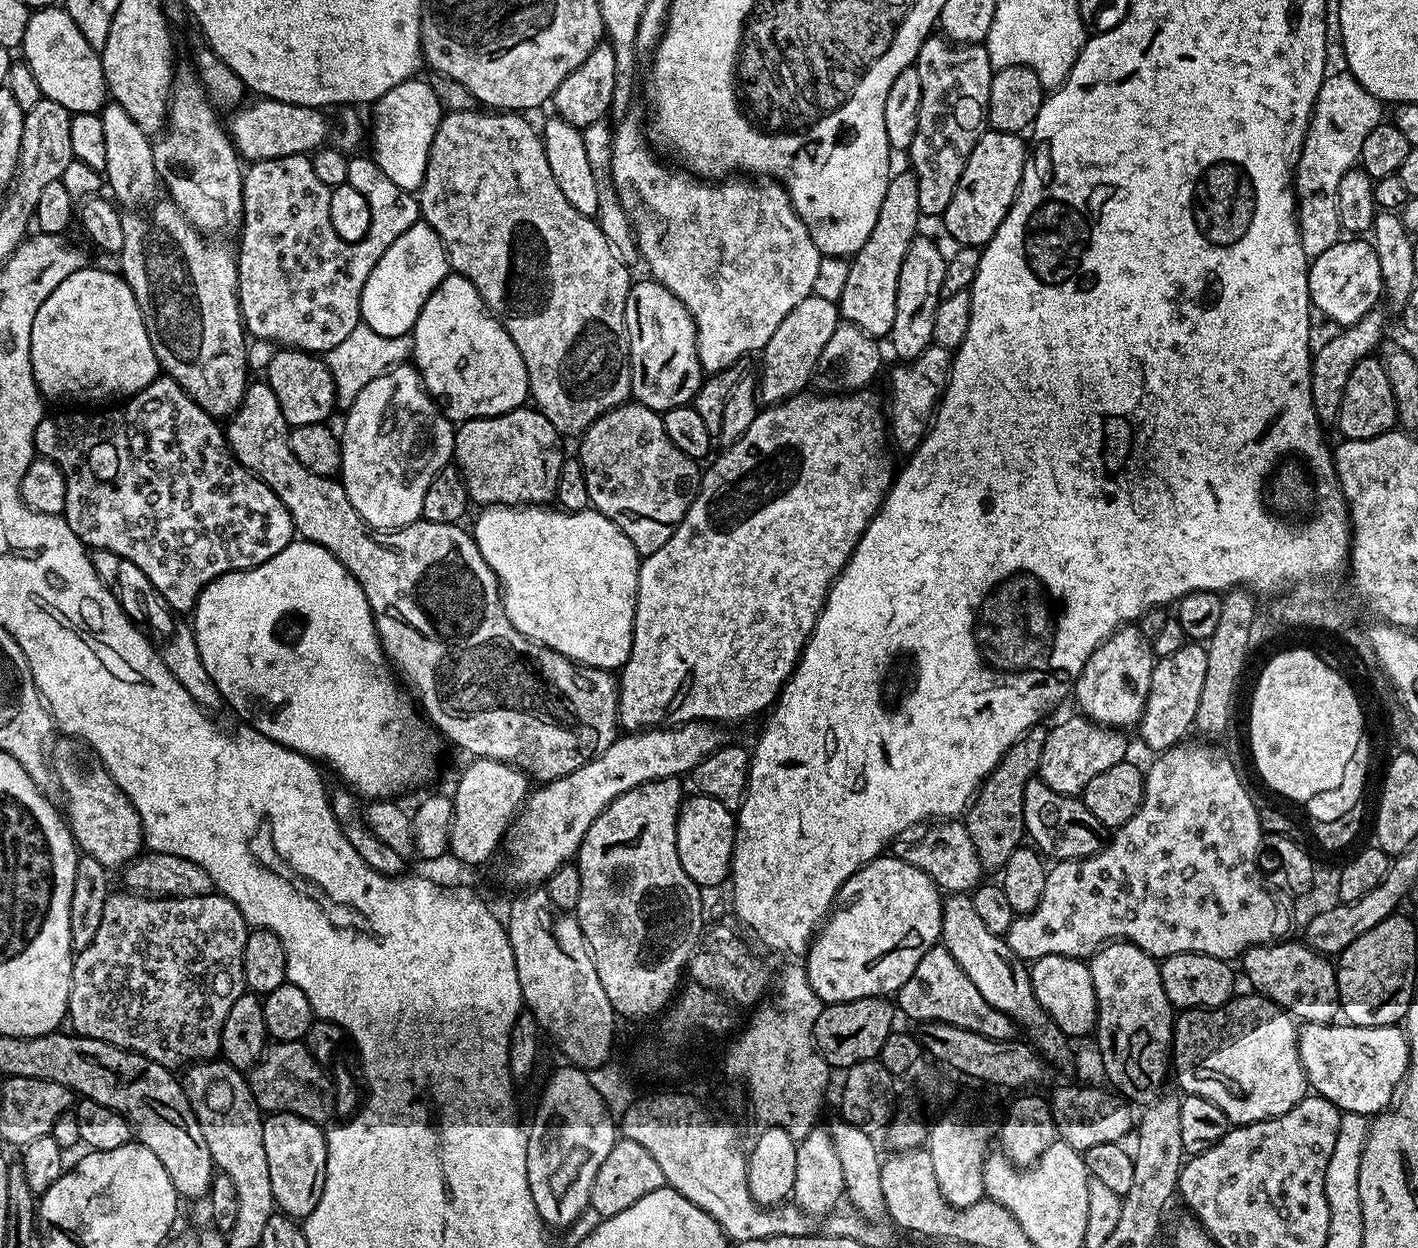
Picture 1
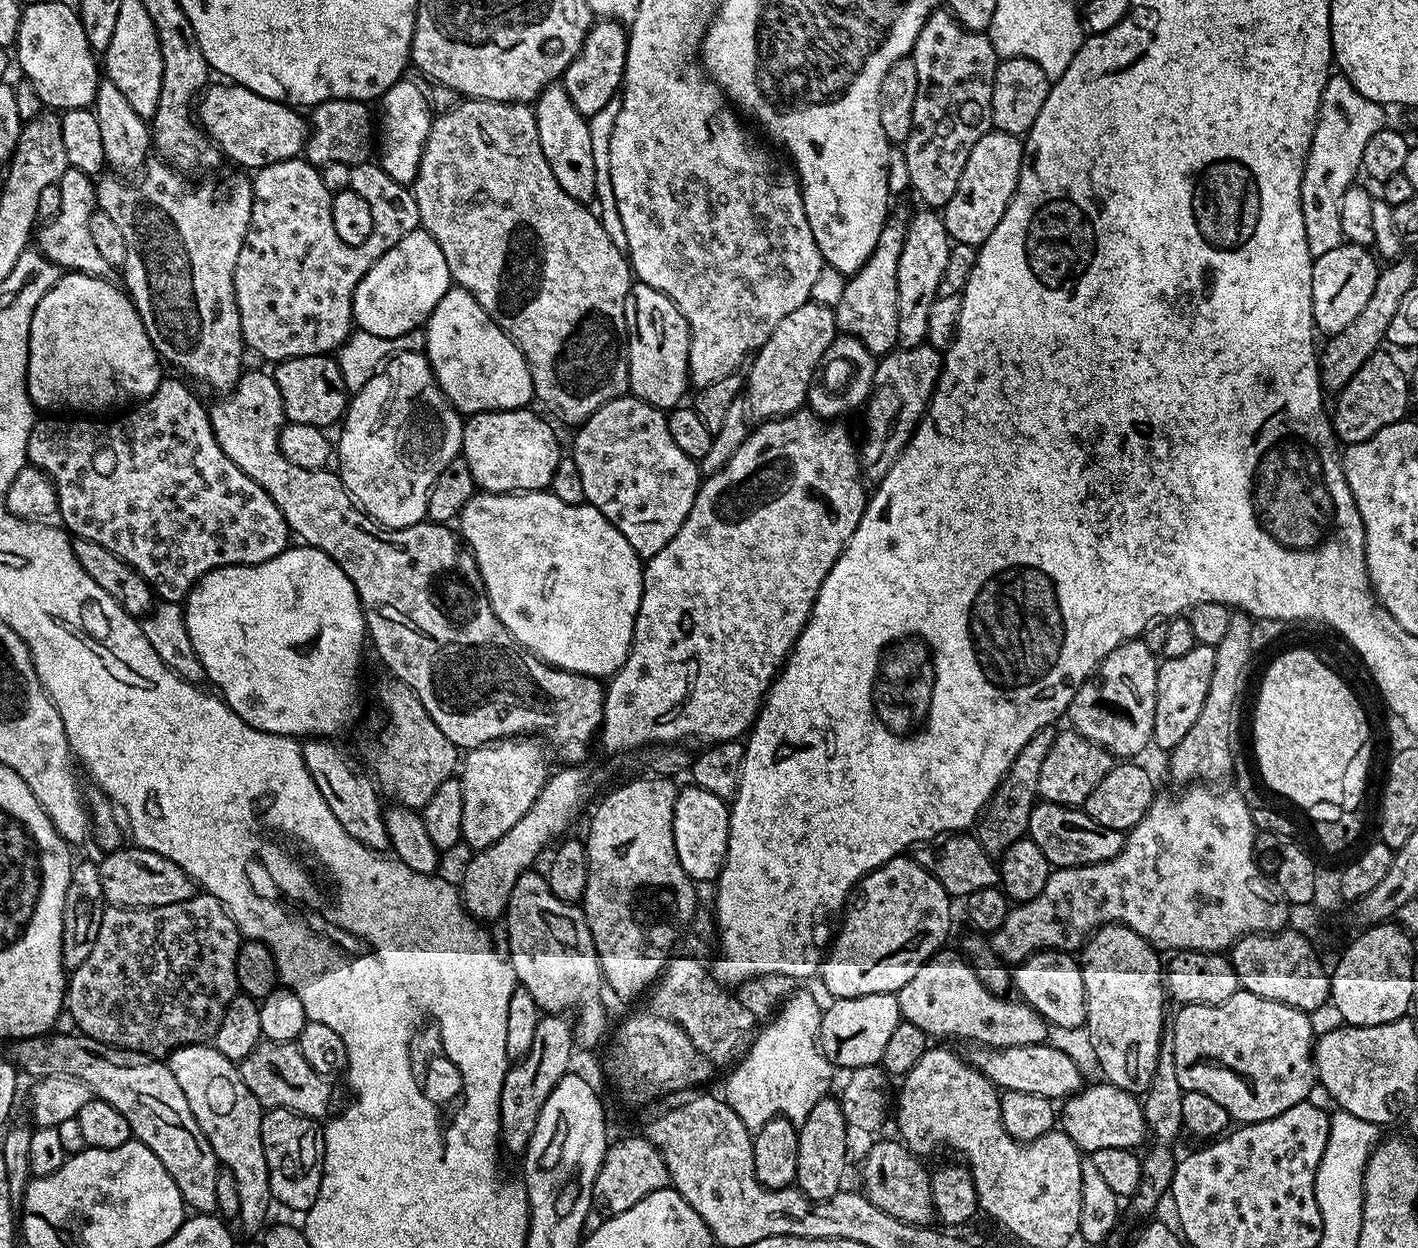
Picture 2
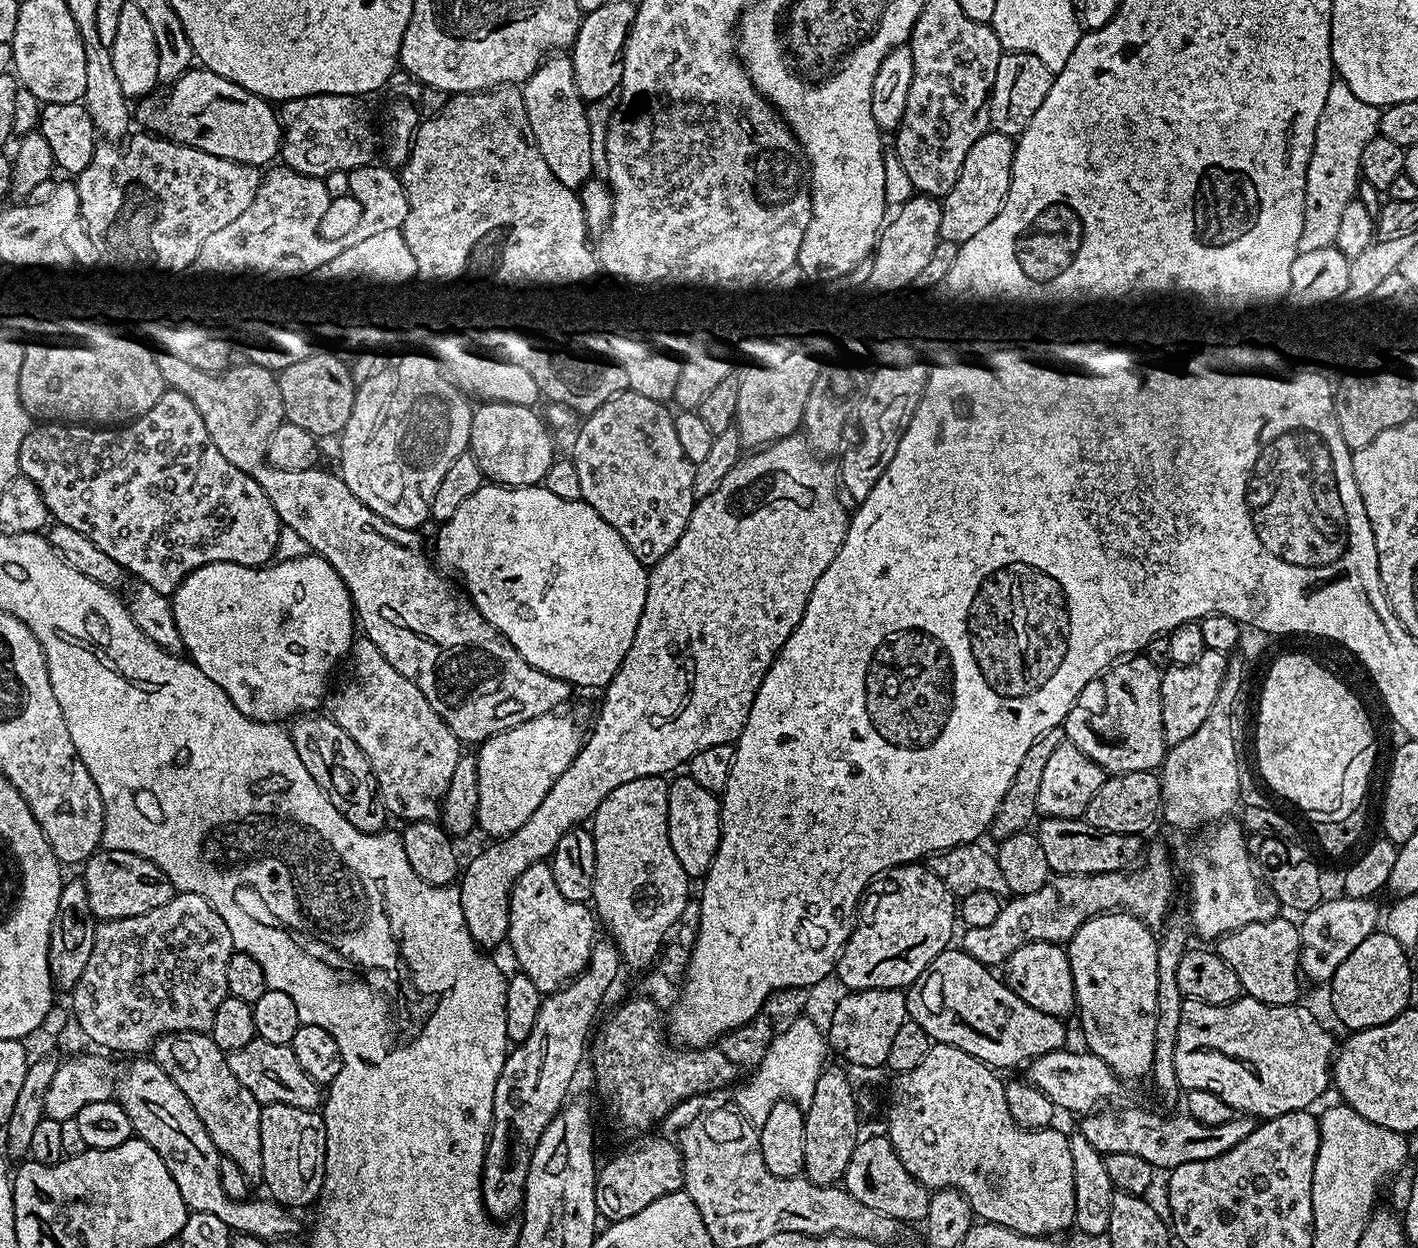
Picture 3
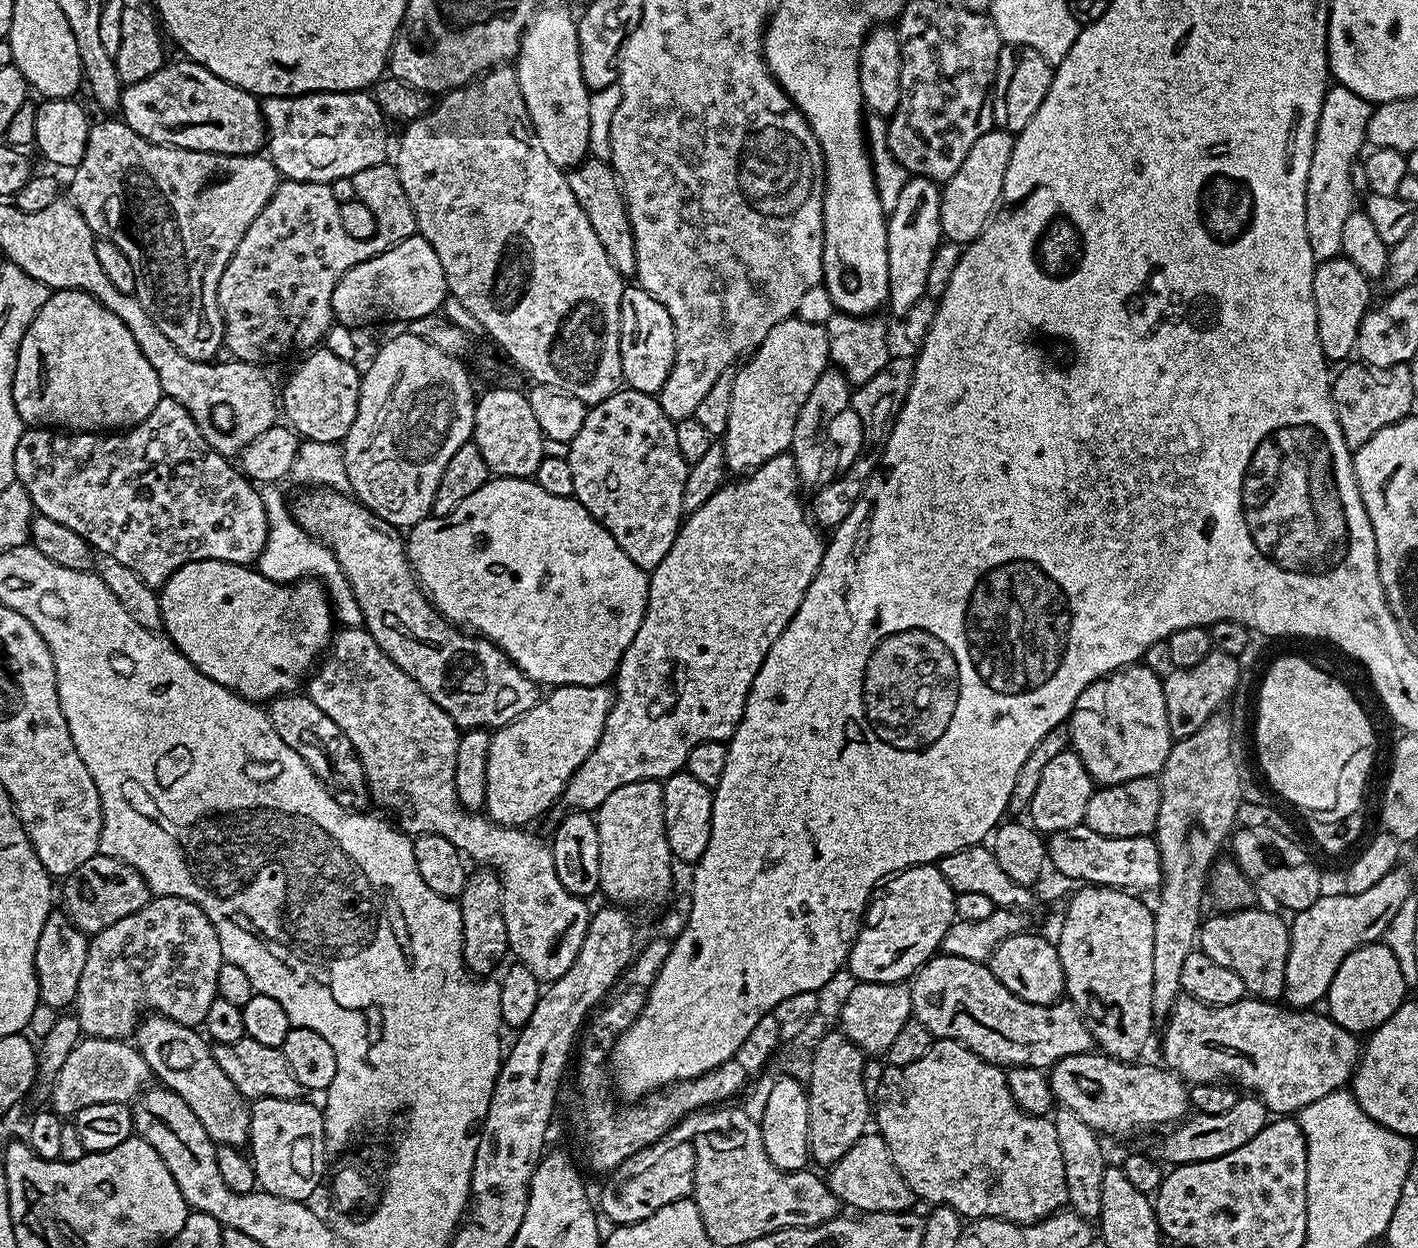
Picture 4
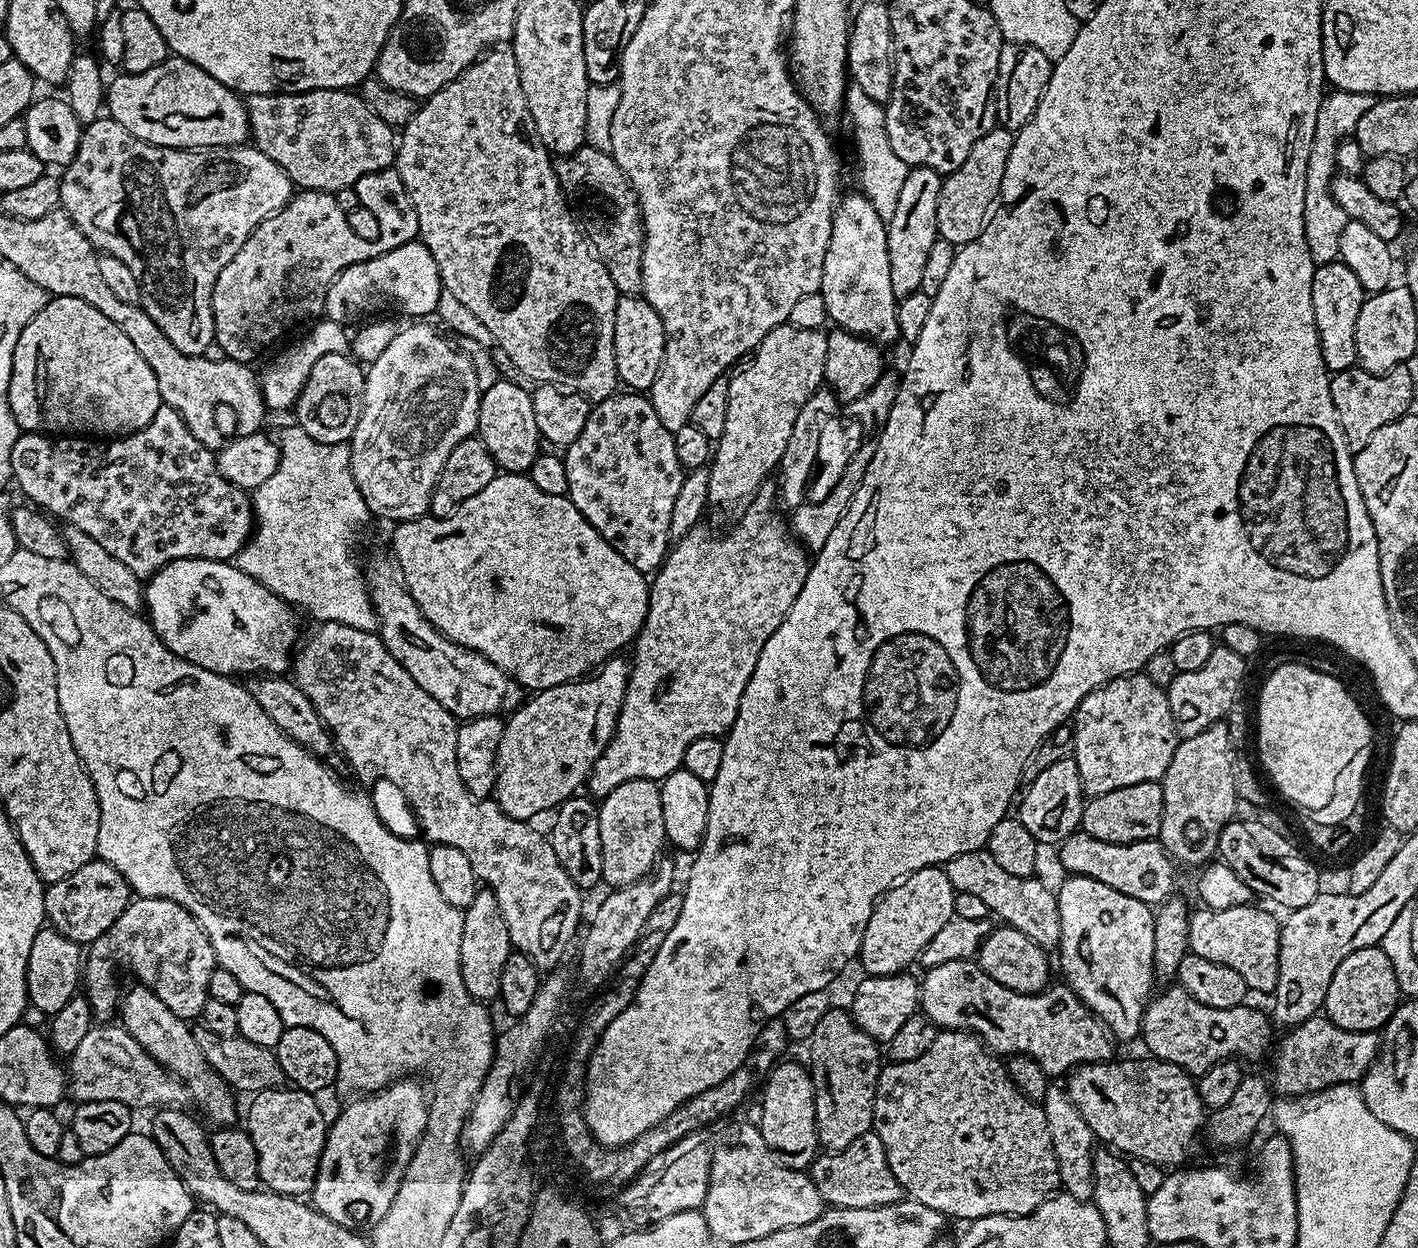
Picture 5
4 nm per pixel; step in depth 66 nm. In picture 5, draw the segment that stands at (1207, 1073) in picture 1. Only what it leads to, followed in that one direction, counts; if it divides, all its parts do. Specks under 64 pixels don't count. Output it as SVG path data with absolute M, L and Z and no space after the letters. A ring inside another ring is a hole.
M1168 986L1165 988L1168 988L1165 992L1157 991L1149 999L1148 1006L1144 1010L1142 1041L1144 1040L1145 1046L1152 1051L1149 1053L1155 1059L1170 1062L1174 1066L1183 1068L1189 1074L1199 1074L1210 1070L1212 1066L1223 1060L1241 1058L1240 1056L1252 1060L1255 1056L1260 1056L1267 1050L1268 1043L1272 1040L1273 1028L1267 1011L1259 1012L1256 1008L1248 1008L1247 1003L1239 1004L1233 1008L1211 1008L1195 1000L1182 987ZM1327 1015L1311 1016L1306 1022L1297 1024L1283 1033L1276 1057L1272 1060L1270 1080L1275 1091L1284 1098L1308 1096L1311 1092L1321 1092L1330 1086L1356 1084L1363 1081L1368 1067L1376 1061L1380 1053L1382 1039L1379 1031L1351 1032L1342 1030Z

